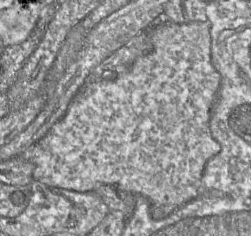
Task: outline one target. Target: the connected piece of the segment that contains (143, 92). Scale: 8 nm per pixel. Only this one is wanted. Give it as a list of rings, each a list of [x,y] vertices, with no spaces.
[[[163,19],[157,21],[150,28],[152,40],[152,49],[150,52],[138,58],[128,69],[115,77],[93,82],[81,88],[72,99],[64,116],[52,126],[43,138],[33,144],[23,154],[17,156],[34,163],[33,179],[39,180],[49,187],[76,192],[94,191],[99,185],[108,184],[131,192],[134,195],[143,195],[150,202],[150,215],[155,220],[167,217],[185,203],[195,199],[200,192],[201,179],[206,163],[221,150],[220,144],[212,137],[209,126],[211,109],[221,82],[220,74],[214,68],[211,59],[210,27],[211,23],[208,21],[182,24]]]

